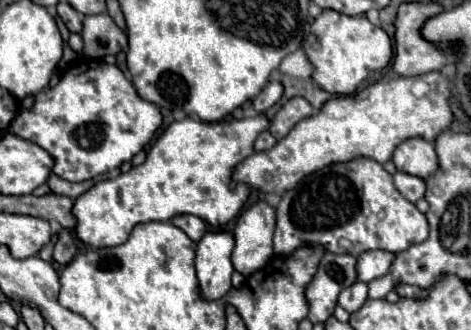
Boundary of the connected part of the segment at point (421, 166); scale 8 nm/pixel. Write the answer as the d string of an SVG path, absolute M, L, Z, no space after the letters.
M409 138L397 146L393 162L399 172L427 180L437 170L437 152L433 142L427 142L423 138Z

